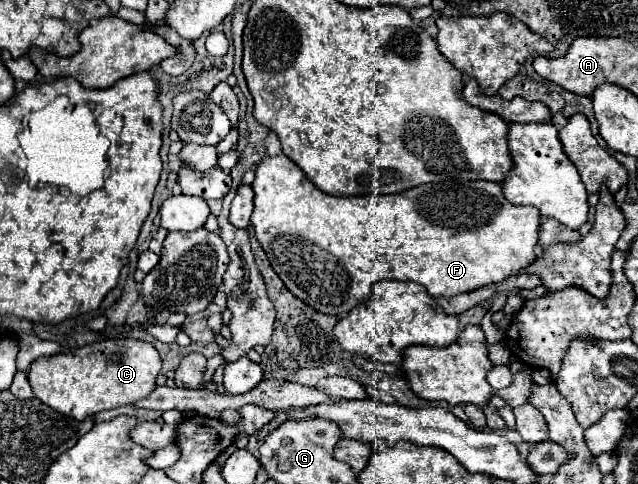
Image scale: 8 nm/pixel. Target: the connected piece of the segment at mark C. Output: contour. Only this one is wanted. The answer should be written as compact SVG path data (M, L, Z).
M119 336L49 358L37 358L27 376L33 394L43 404L75 420L85 420L97 412L133 406L137 400L147 398L155 390L155 378L159 372L161 356L151 342Z

